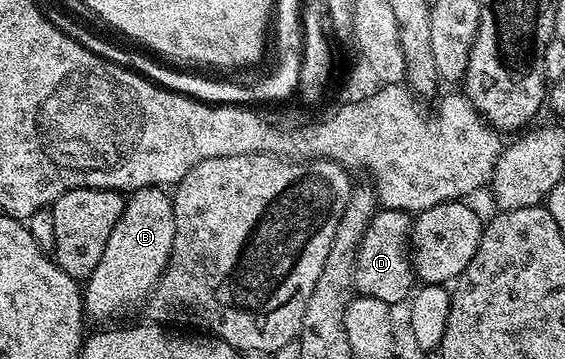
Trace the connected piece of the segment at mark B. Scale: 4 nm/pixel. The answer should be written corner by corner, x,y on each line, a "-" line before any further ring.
163,187
138,188
124,201
122,218
118,218
118,226
110,233
110,239
106,241
106,250
102,250
102,262
94,270
94,274
88,277
82,288
84,297
84,310
89,317
96,320
112,320
108,322
120,322
123,316
128,316
136,307
143,305
152,295
164,270
168,266
168,259
172,253
174,242
174,210
172,209
172,196

